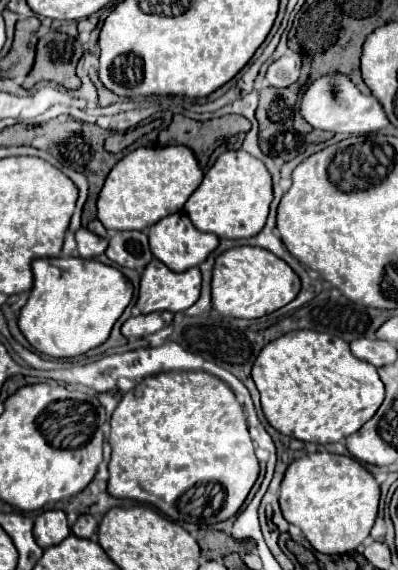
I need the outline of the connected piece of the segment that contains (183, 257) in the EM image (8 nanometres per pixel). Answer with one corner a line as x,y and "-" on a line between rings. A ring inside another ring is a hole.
175,212
171,216
165,216
163,220
159,220
157,224
151,226
151,234
149,234
149,246
155,258
159,258
169,270
175,272
185,272
193,266
199,266
201,262
207,260
207,256
219,246
219,238
215,234
203,234
199,232
193,222
189,220
187,212

